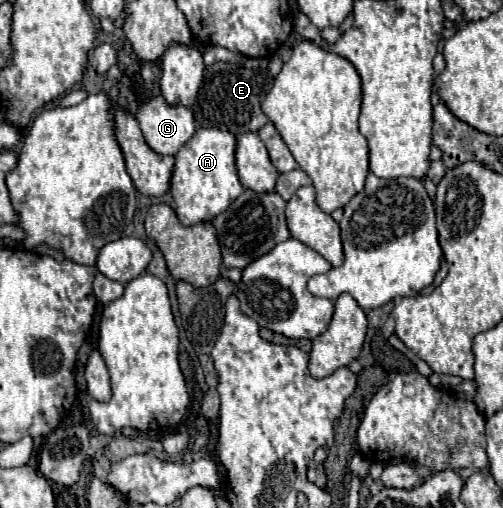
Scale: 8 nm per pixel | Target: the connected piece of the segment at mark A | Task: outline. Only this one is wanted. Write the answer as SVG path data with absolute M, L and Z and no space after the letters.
M218 128L196 130L194 136L178 150L170 178L170 194L174 198L174 212L180 224L194 226L198 222L214 220L244 192L234 166L234 150L236 136Z

